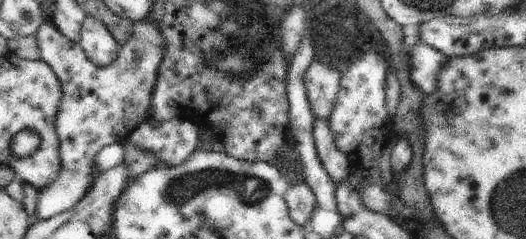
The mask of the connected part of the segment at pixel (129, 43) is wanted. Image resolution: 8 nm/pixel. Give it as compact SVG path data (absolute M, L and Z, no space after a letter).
M152 16L142 21L133 22L131 39L127 39L123 43L123 47L118 50L115 61L108 67L97 68L88 60L78 43L69 41L63 33L59 33L59 29L53 23L44 22L35 37L41 60L53 69L53 73L57 75L57 79L61 83L63 93L55 125L57 139L59 139L61 173L55 181L51 181L51 185L38 190L37 211L35 211L35 219L38 222L51 219L51 217L76 205L94 183L95 175L92 173L92 168L95 165L95 155L109 145L122 143L149 115L153 91L157 85L158 69L163 57L165 57L166 42Z

